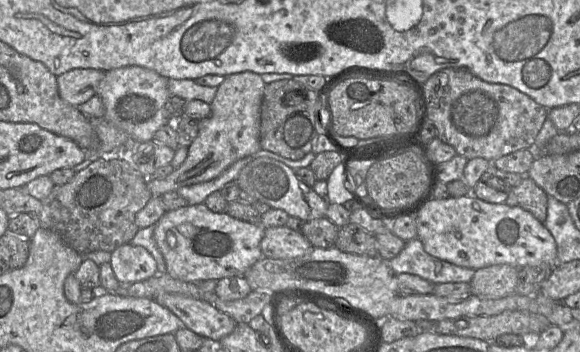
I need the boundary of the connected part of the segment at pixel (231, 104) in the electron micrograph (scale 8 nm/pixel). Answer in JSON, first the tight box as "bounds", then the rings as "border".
{"bounds":[147,71,266,197],"border":[[[244,71],[224,76],[210,103],[210,116],[199,120],[199,131],[188,147],[185,161],[163,179],[149,179],[147,186],[152,197],[197,183],[211,181],[238,160],[251,156],[261,149],[259,143],[260,109],[266,83],[257,73]]]}

